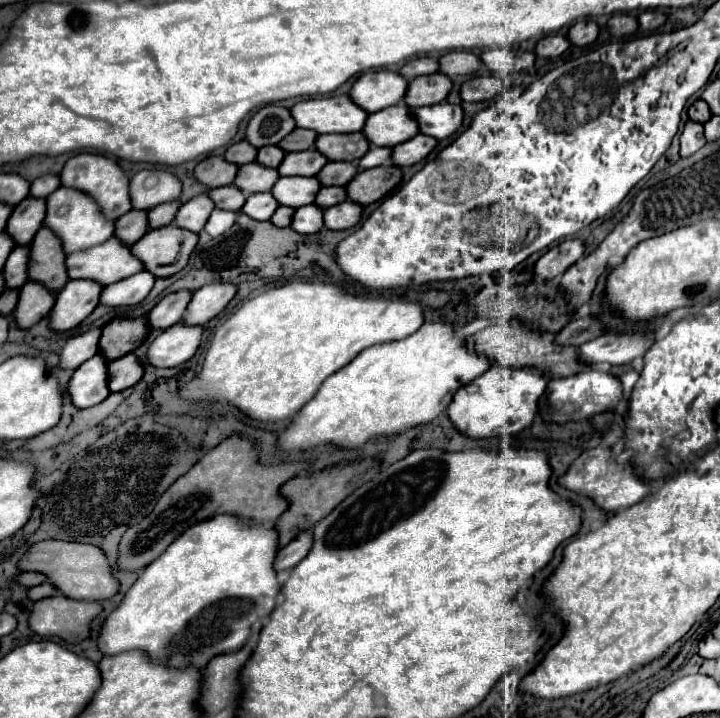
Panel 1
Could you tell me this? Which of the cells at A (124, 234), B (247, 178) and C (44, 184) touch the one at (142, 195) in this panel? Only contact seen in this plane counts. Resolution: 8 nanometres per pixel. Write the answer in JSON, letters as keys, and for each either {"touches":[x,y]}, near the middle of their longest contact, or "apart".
{"A":{"touches":[138,209]},"B":"apart","C":"apart"}

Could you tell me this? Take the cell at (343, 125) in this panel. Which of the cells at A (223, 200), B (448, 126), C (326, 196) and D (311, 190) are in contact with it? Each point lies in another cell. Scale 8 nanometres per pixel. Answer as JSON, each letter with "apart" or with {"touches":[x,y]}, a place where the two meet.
{"A":"apart","B":"apart","C":"apart","D":"apart"}

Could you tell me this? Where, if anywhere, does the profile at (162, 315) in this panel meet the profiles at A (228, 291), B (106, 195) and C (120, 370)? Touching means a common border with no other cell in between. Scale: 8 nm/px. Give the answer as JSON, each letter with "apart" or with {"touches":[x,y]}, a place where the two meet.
{"A":{"touches":[186,307]},"B":"apart","C":"apart"}

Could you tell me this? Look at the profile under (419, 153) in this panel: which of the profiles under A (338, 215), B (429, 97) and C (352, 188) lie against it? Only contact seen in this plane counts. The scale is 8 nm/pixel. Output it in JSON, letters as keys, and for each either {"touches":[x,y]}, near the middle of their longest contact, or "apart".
{"A":"apart","B":"apart","C":{"touches":[395,165]}}

